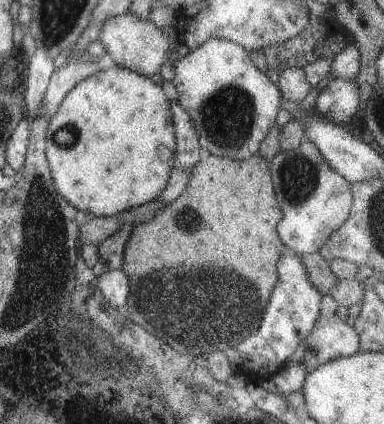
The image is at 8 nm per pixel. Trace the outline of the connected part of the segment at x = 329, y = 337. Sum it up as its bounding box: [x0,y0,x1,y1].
[301,295,360,372]

